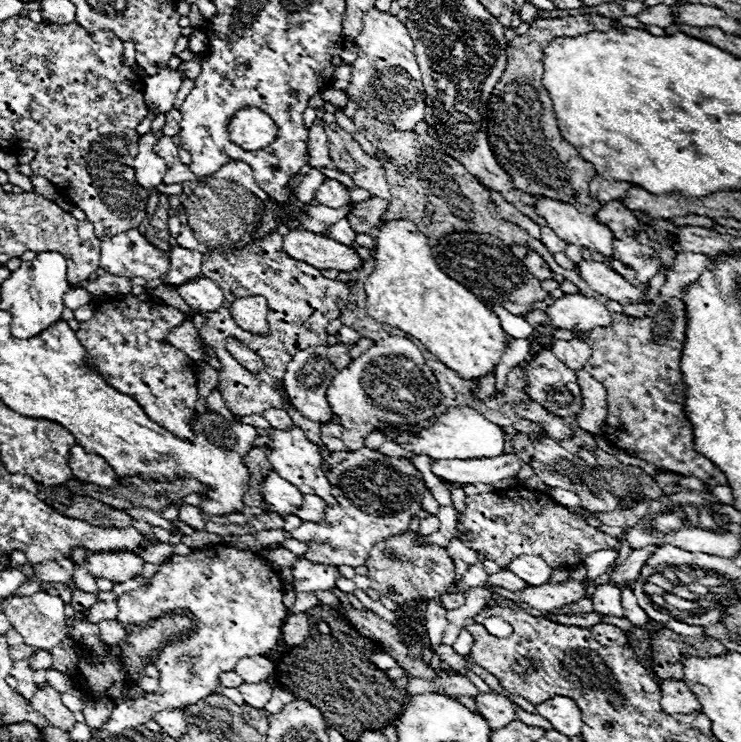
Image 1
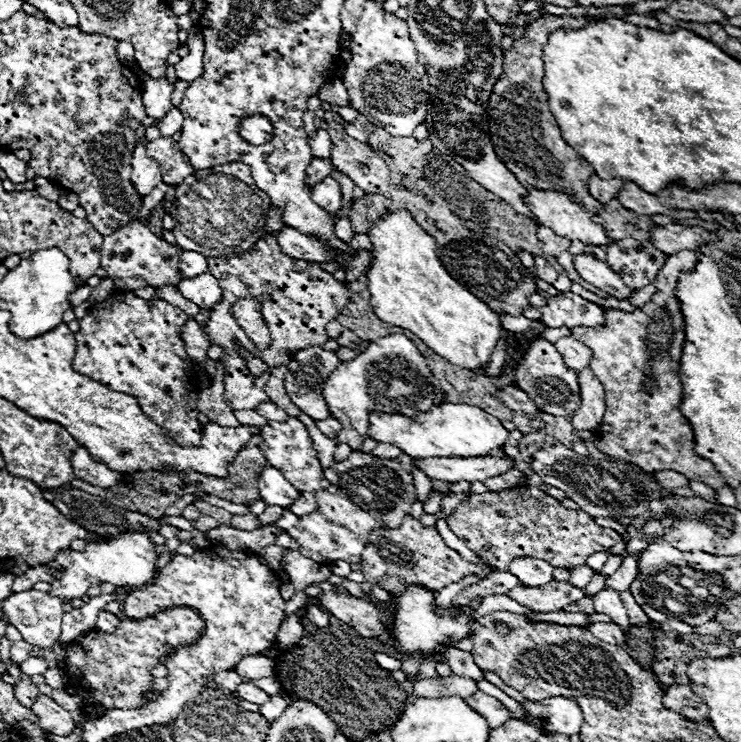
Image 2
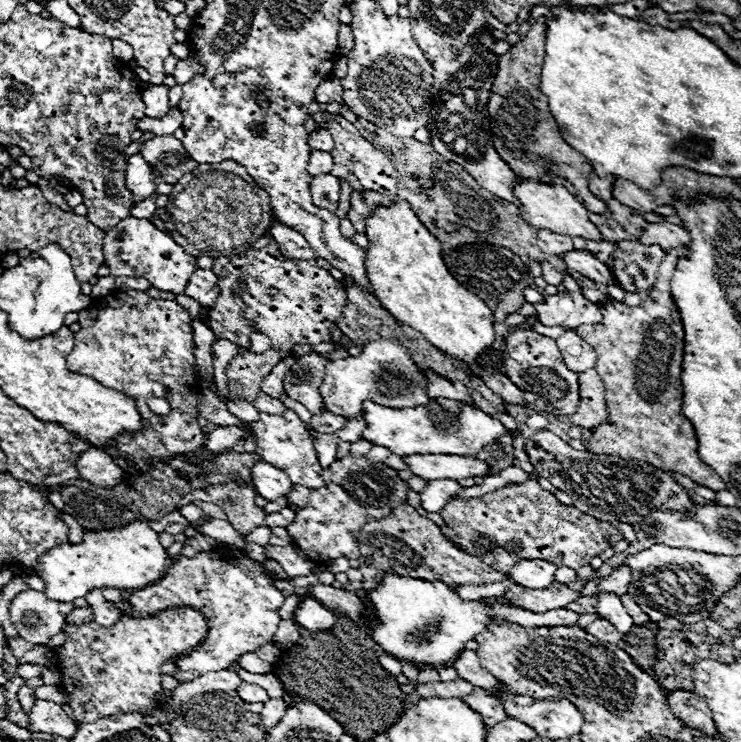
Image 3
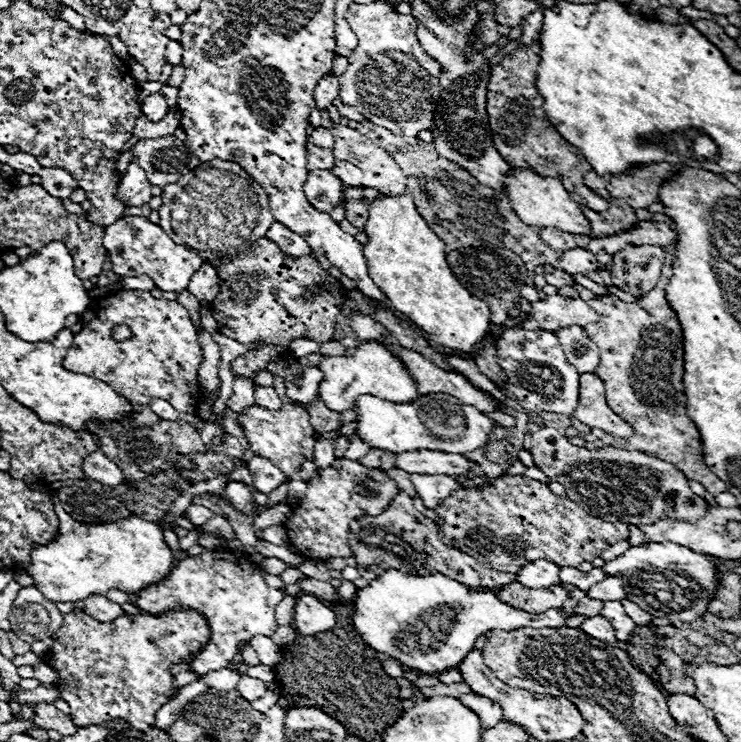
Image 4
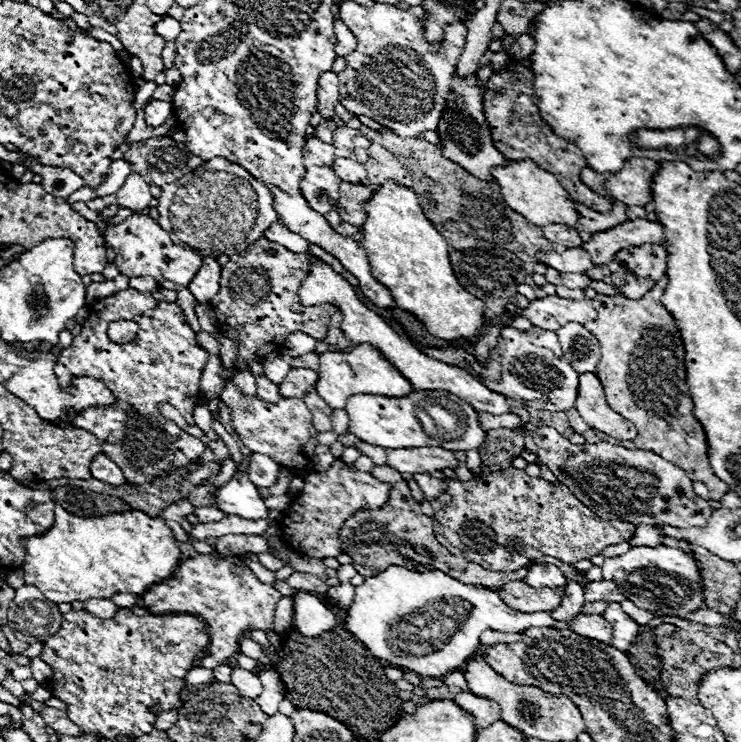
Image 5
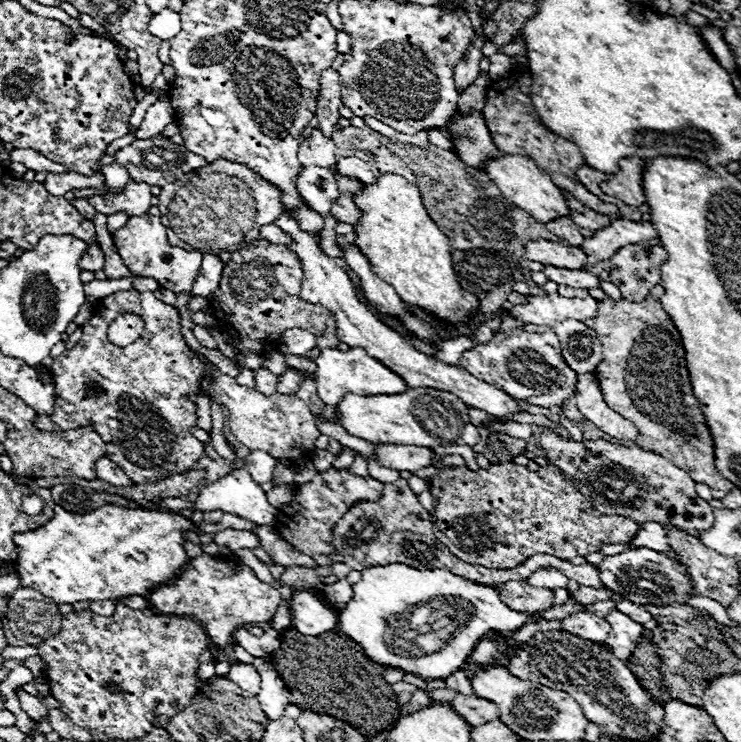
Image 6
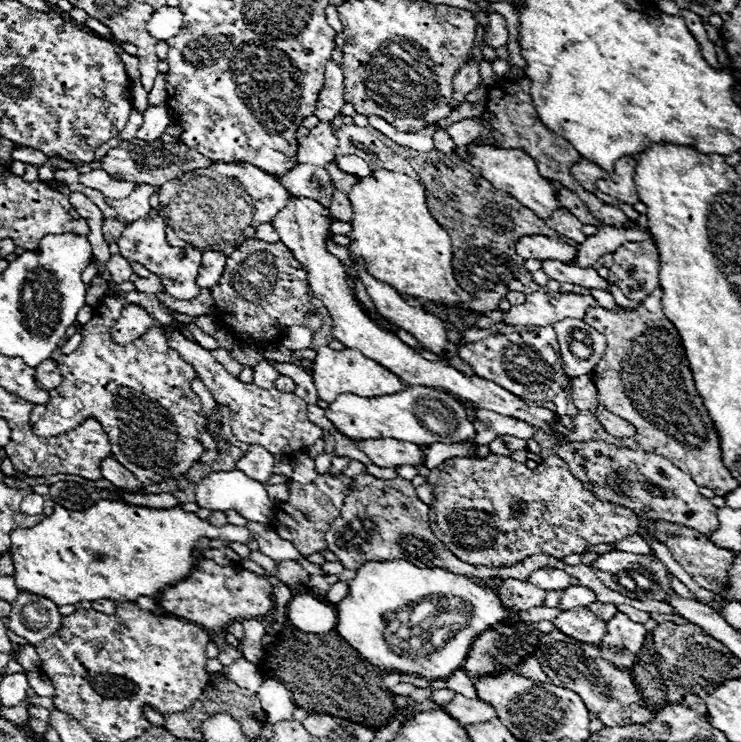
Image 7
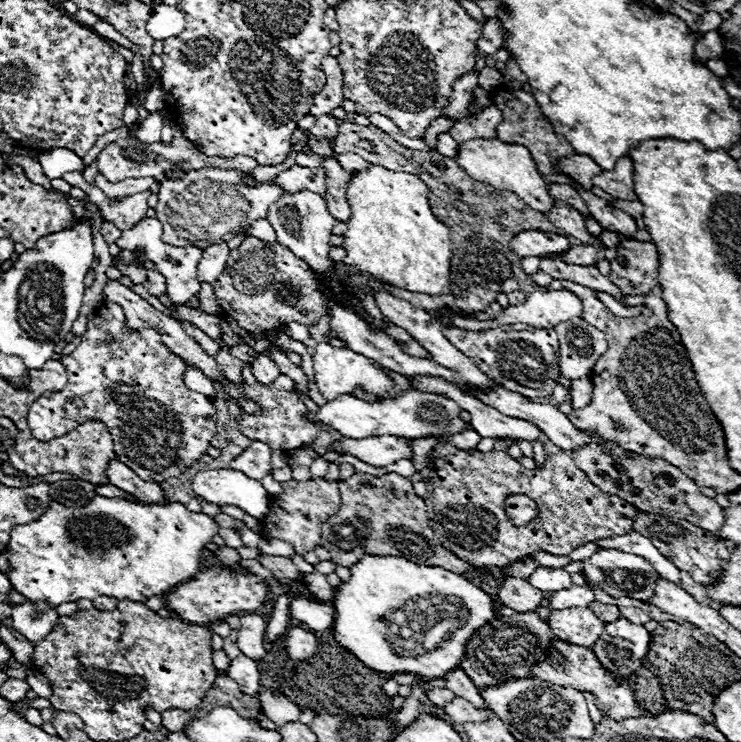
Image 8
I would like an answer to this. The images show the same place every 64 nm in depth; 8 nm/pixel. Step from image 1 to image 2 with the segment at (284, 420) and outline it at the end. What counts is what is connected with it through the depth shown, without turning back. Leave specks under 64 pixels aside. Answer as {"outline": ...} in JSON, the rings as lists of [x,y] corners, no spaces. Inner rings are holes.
{"outline":[[[274,402],[260,404],[260,406],[258,406],[258,414],[264,416],[266,420],[276,420],[276,422],[284,422],[284,420],[288,420],[288,414],[286,414],[280,406],[276,406]]]}

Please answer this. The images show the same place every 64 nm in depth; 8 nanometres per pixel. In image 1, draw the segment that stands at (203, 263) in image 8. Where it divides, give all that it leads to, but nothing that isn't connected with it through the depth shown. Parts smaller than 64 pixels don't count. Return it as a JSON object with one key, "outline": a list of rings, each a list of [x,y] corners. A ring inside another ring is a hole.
{"outline":[[[196,278],[194,282],[180,286],[178,294],[198,314],[216,312],[216,308],[224,304],[224,292],[210,278]]]}

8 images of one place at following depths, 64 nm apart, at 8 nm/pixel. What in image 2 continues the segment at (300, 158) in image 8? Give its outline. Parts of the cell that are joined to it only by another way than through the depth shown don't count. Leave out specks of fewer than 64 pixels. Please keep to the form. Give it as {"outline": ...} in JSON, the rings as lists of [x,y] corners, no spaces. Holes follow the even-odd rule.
{"outline":[[[312,160],[306,168],[306,184],[312,188],[312,184],[318,184],[318,180],[324,180],[332,172],[332,164],[328,160]]]}

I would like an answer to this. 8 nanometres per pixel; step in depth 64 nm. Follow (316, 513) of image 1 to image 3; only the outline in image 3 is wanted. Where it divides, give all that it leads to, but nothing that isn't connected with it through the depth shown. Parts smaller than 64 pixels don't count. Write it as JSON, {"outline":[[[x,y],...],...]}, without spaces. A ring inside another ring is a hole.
{"outline":[[[294,486],[294,490],[290,492],[288,496],[288,506],[298,512],[302,508],[308,506],[308,496],[310,496],[310,490],[308,488],[302,488],[302,486]]]}

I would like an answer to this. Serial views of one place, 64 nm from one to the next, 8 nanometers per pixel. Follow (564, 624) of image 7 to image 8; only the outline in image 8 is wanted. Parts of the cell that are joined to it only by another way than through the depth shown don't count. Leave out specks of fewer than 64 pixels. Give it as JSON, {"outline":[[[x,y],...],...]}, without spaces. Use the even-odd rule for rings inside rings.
{"outline":[[[566,608],[554,610],[548,620],[554,636],[570,644],[580,644],[592,648],[604,632],[604,622],[594,616],[590,608]]]}

